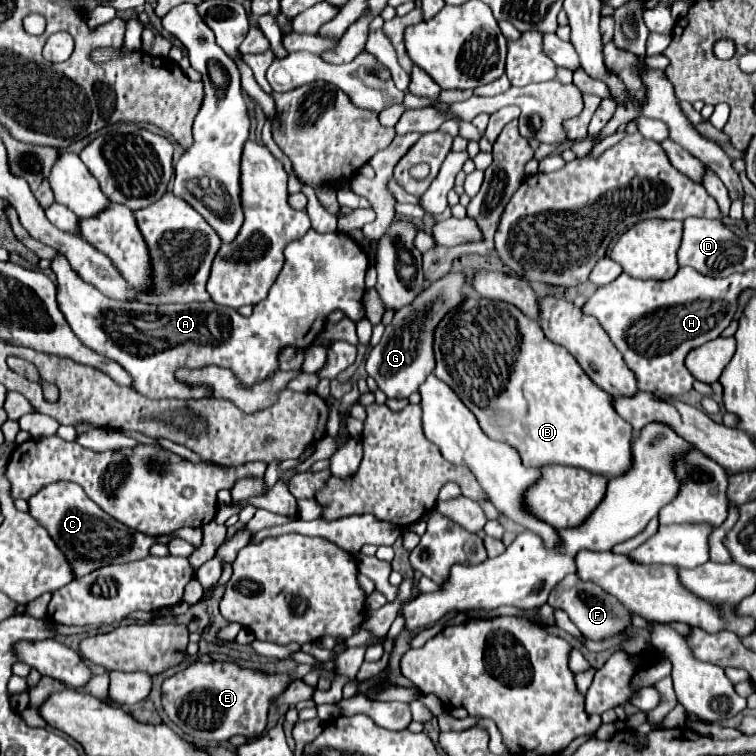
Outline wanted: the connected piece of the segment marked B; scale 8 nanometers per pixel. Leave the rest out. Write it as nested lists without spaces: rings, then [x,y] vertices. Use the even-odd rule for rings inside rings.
[[[465,298],[465,302],[449,312],[435,330],[435,360],[435,374],[439,374],[475,414],[481,430],[489,438],[513,446],[525,466],[537,470],[553,464],[577,466],[607,478],[621,476],[631,468],[633,428],[615,412],[613,396],[593,384],[577,360],[563,346],[549,342],[541,326],[521,314],[513,304],[487,298]]]

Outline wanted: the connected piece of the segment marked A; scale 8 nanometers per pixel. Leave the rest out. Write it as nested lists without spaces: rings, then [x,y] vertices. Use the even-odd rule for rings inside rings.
[[[313,228],[287,244],[285,248],[285,266],[275,280],[275,284],[269,290],[269,296],[255,304],[253,314],[249,318],[241,316],[237,310],[219,306],[215,302],[191,302],[191,304],[143,304],[143,302],[117,302],[109,300],[107,296],[101,296],[97,288],[91,284],[85,284],[69,266],[63,254],[59,254],[51,262],[51,270],[57,274],[59,286],[57,286],[57,302],[61,312],[65,314],[71,330],[77,334],[77,338],[91,350],[95,350],[101,356],[107,356],[109,360],[117,362],[121,368],[125,368],[133,380],[133,388],[153,400],[161,398],[211,398],[213,392],[211,388],[203,384],[185,384],[183,380],[175,378],[175,372],[179,368],[205,368],[205,366],[221,366],[231,372],[235,372],[235,378],[239,384],[253,386],[261,380],[267,380],[271,374],[279,372],[279,354],[285,348],[299,348],[307,350],[313,344],[313,338],[317,338],[323,330],[323,324],[327,316],[335,310],[341,308],[353,322],[365,316],[363,308],[363,292],[365,292],[365,272],[367,272],[367,256],[359,244],[343,234],[343,232],[333,232],[333,234],[319,234]]]

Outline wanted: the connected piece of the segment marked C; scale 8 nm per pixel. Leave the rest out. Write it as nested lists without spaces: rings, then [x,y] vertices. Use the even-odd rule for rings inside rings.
[[[53,482],[43,486],[37,494],[33,494],[29,500],[29,514],[47,528],[49,536],[57,544],[57,548],[65,554],[73,578],[81,578],[97,568],[103,568],[105,564],[121,564],[121,562],[133,562],[143,560],[149,556],[149,548],[157,542],[155,538],[131,530],[125,524],[119,524],[109,514],[101,512],[93,500],[89,500],[79,484],[73,482]]]

